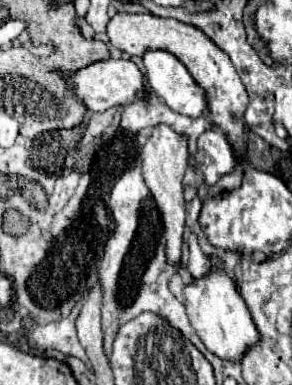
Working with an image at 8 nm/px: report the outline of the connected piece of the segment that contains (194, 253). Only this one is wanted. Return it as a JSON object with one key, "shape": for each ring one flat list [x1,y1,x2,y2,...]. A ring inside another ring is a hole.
{"shape":[[189,233,187,245,189,245,189,261,187,261,187,269,189,269,189,273,191,273,193,277,205,275,205,273,209,271,209,261,207,261,207,257,205,257,203,251,201,251,195,233]]}

